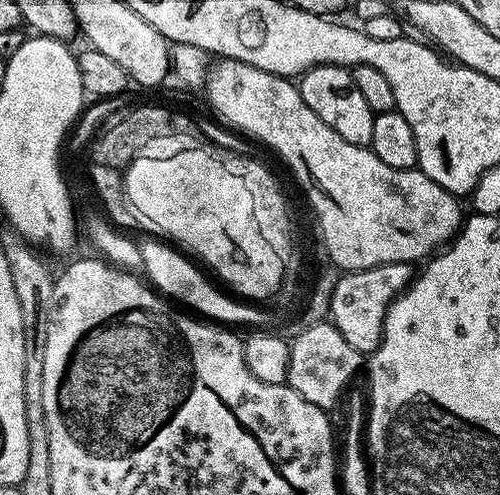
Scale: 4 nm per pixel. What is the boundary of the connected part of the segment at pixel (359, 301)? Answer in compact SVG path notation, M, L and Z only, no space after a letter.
M394 262L381 264L368 270L353 270L344 273L337 280L337 288L333 288L333 300L329 321L331 325L345 336L345 341L353 344L357 352L369 356L379 347L383 335L383 325L387 310L398 294L403 293L411 285L413 266L410 262Z

